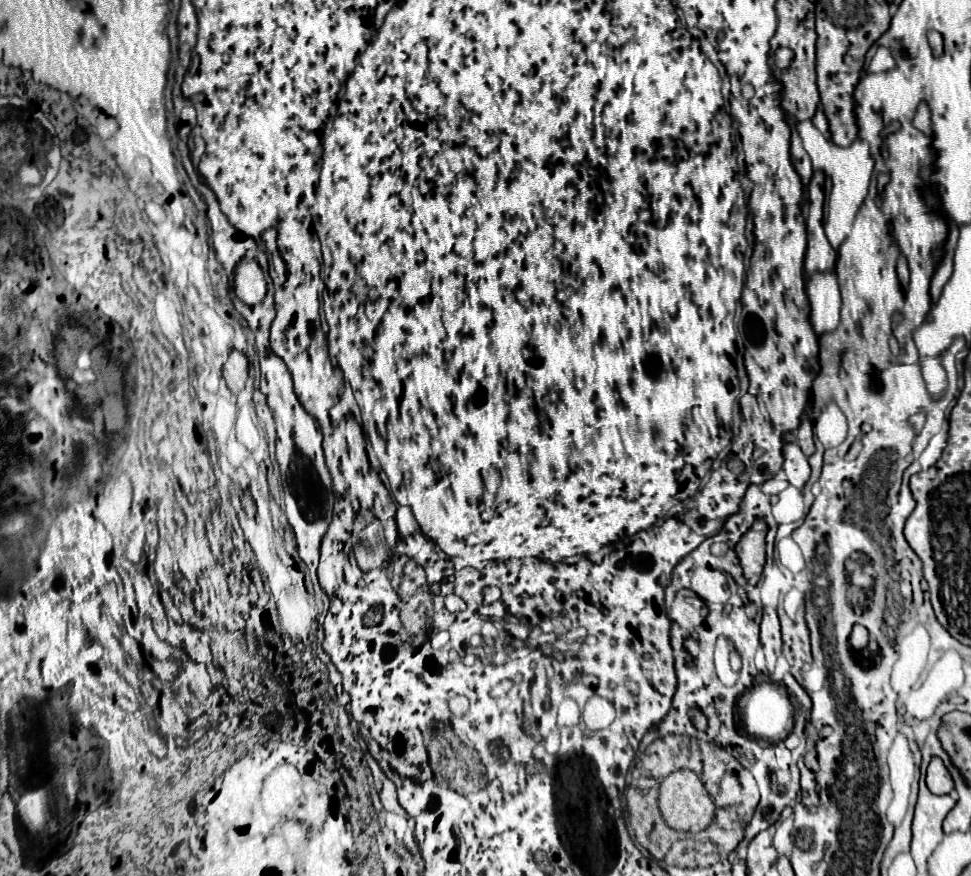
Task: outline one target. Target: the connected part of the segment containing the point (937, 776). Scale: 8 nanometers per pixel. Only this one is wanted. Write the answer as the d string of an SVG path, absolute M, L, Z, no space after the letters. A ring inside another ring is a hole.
M932 758L926 768L926 786L932 794L950 794L954 790L952 776L940 758Z

